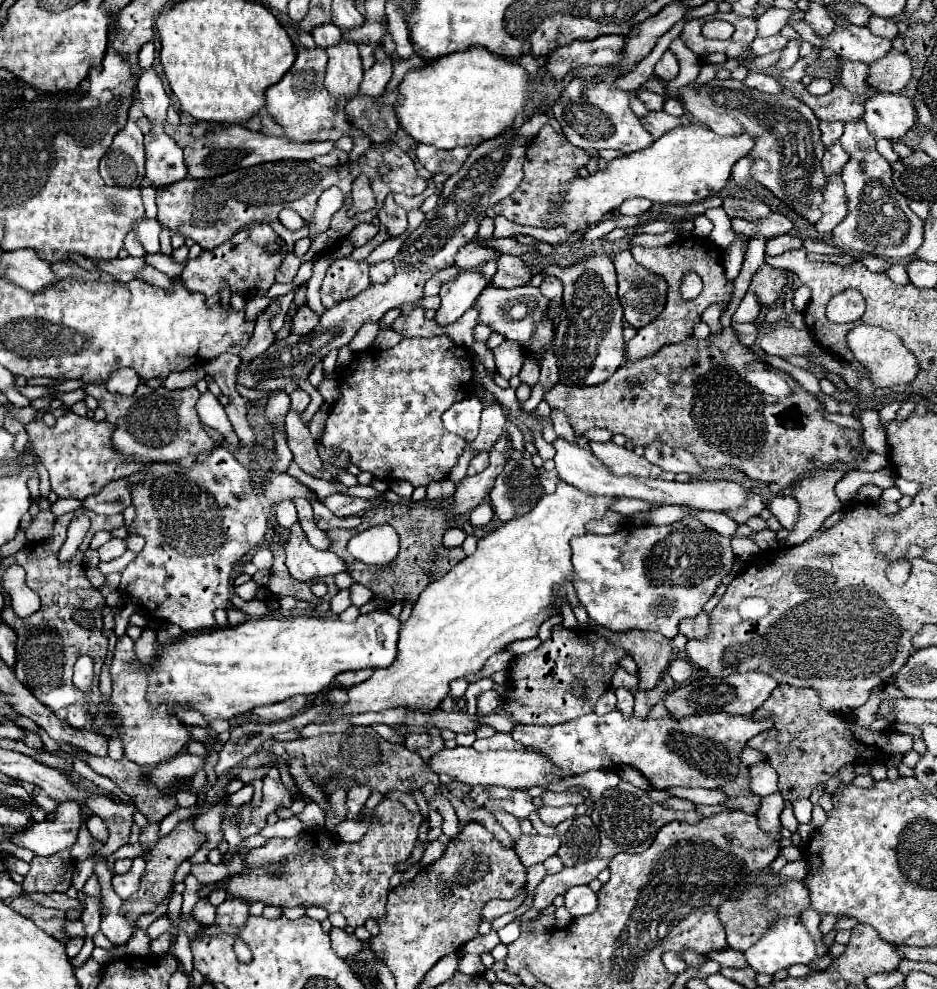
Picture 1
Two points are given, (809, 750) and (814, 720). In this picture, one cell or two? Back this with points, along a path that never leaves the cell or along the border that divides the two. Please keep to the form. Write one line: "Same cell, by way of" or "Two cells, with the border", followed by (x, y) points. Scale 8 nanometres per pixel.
Same cell, by way of (810, 735)

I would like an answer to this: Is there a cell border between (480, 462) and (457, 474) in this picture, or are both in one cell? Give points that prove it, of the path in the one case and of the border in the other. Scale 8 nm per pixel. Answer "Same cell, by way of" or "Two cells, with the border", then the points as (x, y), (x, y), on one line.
Two cells, with the border (467, 477), (467, 468), (469, 468), (469, 462), (473, 460), (475, 455)

